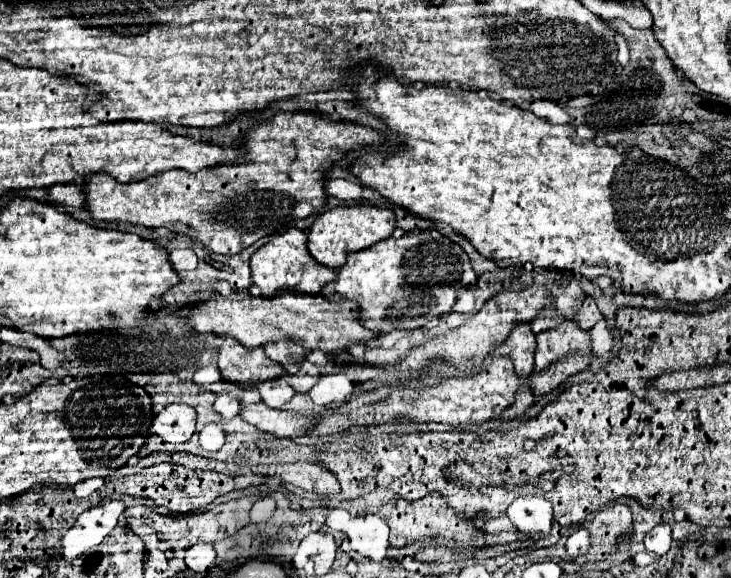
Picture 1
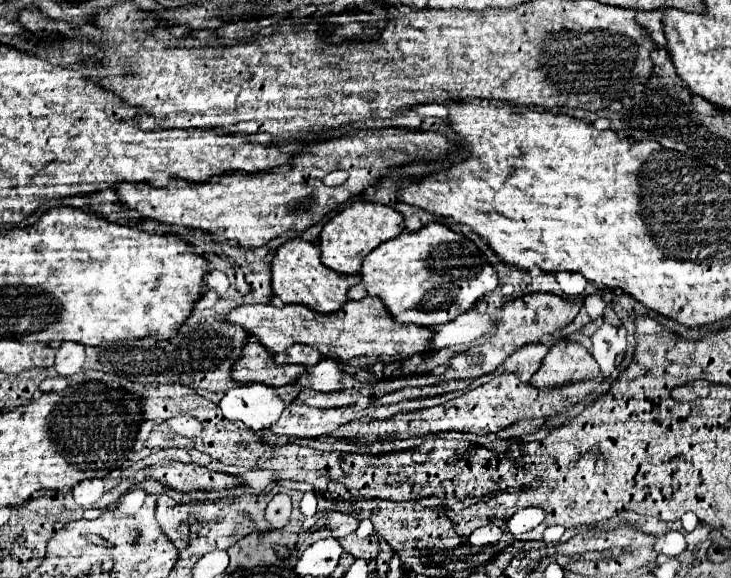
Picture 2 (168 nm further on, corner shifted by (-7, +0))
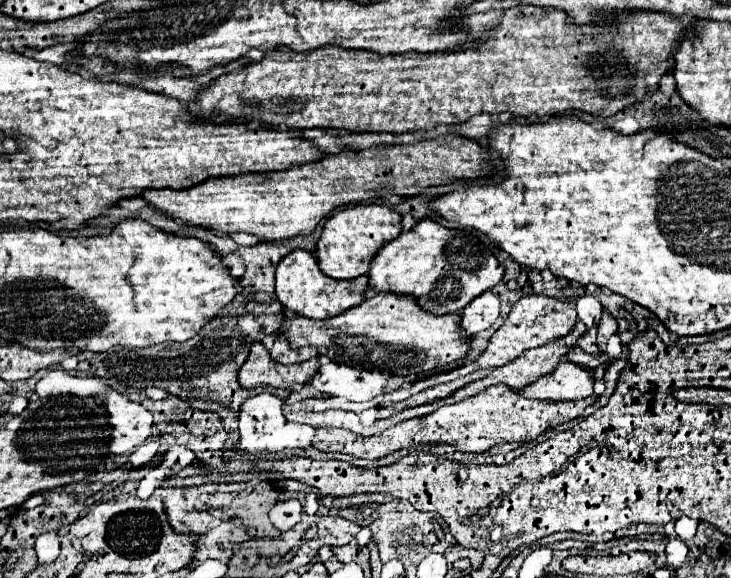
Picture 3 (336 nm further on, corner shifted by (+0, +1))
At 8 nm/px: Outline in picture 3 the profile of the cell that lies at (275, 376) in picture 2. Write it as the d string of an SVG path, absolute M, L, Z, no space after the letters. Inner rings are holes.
M252 344L250 356L244 362L238 382L242 388L256 388L256 386L274 386L274 388L292 388L296 384L306 384L318 372L320 360L312 358L302 364L284 366L272 360L270 352L264 344Z

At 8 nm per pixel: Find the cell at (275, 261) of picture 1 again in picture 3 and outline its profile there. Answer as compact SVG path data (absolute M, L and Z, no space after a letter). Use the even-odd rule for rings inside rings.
M294 250L288 254L278 270L276 270L276 296L284 308L294 310L298 316L306 316L312 320L326 320L338 316L352 306L364 302L364 292L368 288L368 276L360 276L354 280L334 280L320 272L318 262L308 250Z

